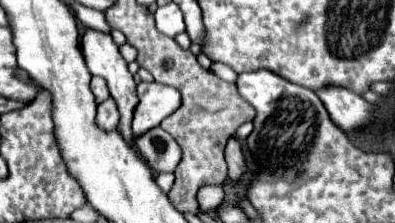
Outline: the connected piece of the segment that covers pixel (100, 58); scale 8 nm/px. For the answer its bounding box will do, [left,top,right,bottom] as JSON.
[82,28,138,144]

